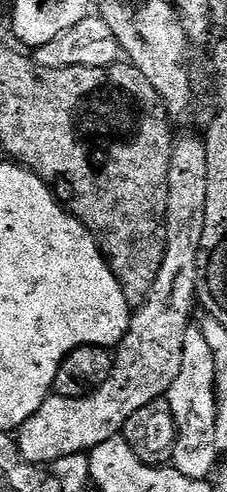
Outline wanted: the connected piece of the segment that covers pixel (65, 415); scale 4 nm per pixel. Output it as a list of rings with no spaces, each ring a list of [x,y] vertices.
[[[179,136],[176,139],[171,157],[169,158],[169,198],[167,199],[167,209],[165,210],[165,218],[163,225],[165,226],[165,258],[161,258],[161,270],[157,270],[157,278],[153,282],[153,286],[149,290],[149,294],[144,298],[142,304],[134,309],[131,325],[127,328],[125,338],[114,349],[113,359],[111,362],[111,373],[105,382],[101,382],[101,386],[96,388],[94,392],[88,392],[86,396],[61,396],[52,394],[41,406],[41,410],[37,410],[37,414],[33,414],[33,418],[26,420],[17,430],[17,447],[19,453],[31,464],[36,466],[50,466],[55,463],[57,458],[65,458],[65,454],[81,454],[82,452],[90,453],[91,449],[101,446],[101,442],[109,442],[109,438],[120,435],[125,426],[125,422],[129,422],[129,418],[133,418],[133,414],[137,414],[137,410],[141,410],[141,406],[149,406],[149,402],[161,400],[166,397],[167,391],[173,386],[173,382],[177,378],[178,371],[181,370],[181,354],[185,346],[185,330],[192,327],[191,311],[196,311],[197,297],[195,295],[195,287],[197,286],[197,254],[201,250],[201,233],[205,230],[205,193],[207,193],[207,167],[205,167],[205,146],[202,139],[195,136]]]

